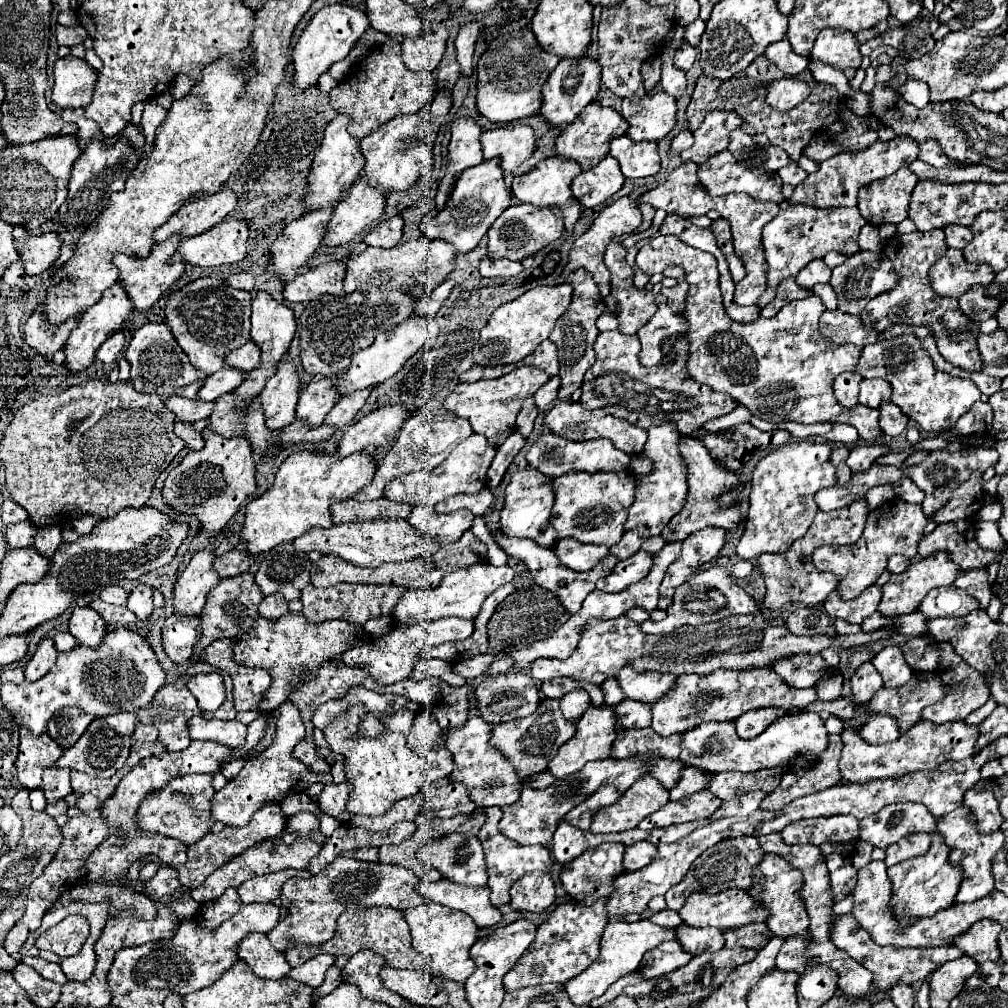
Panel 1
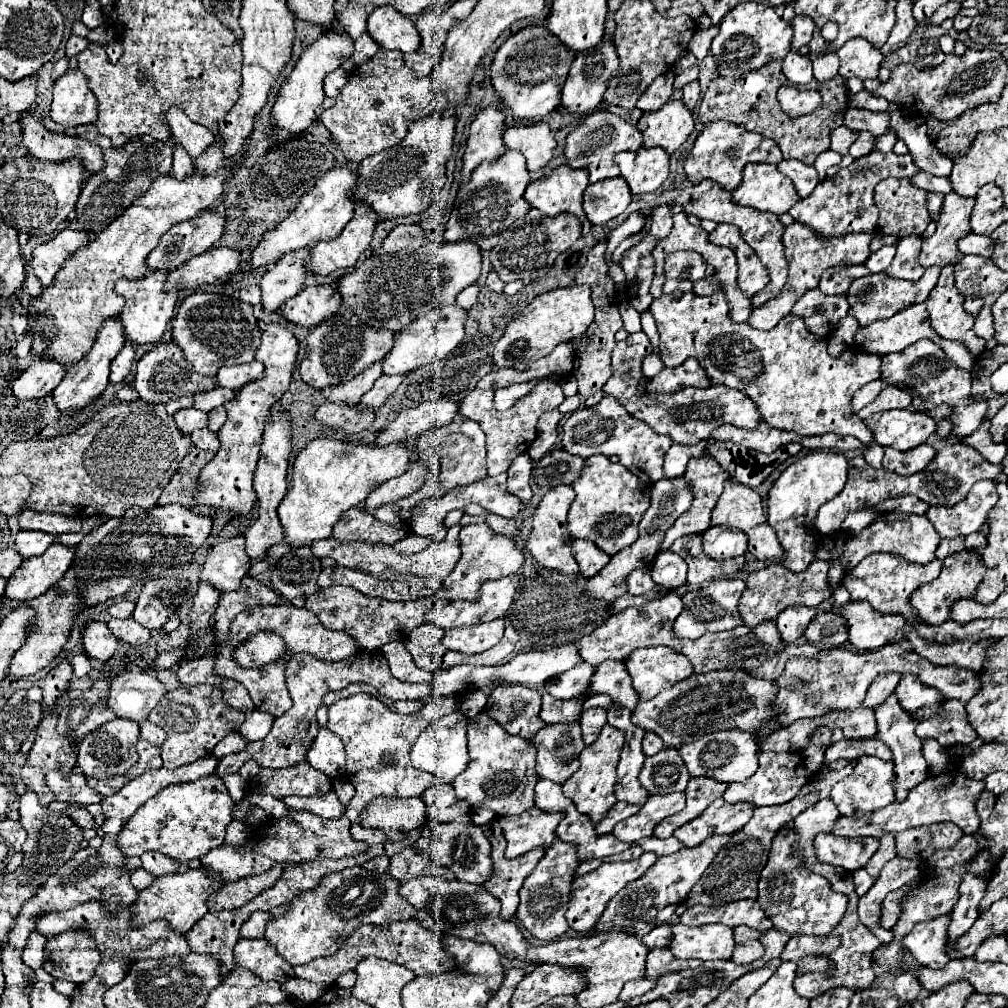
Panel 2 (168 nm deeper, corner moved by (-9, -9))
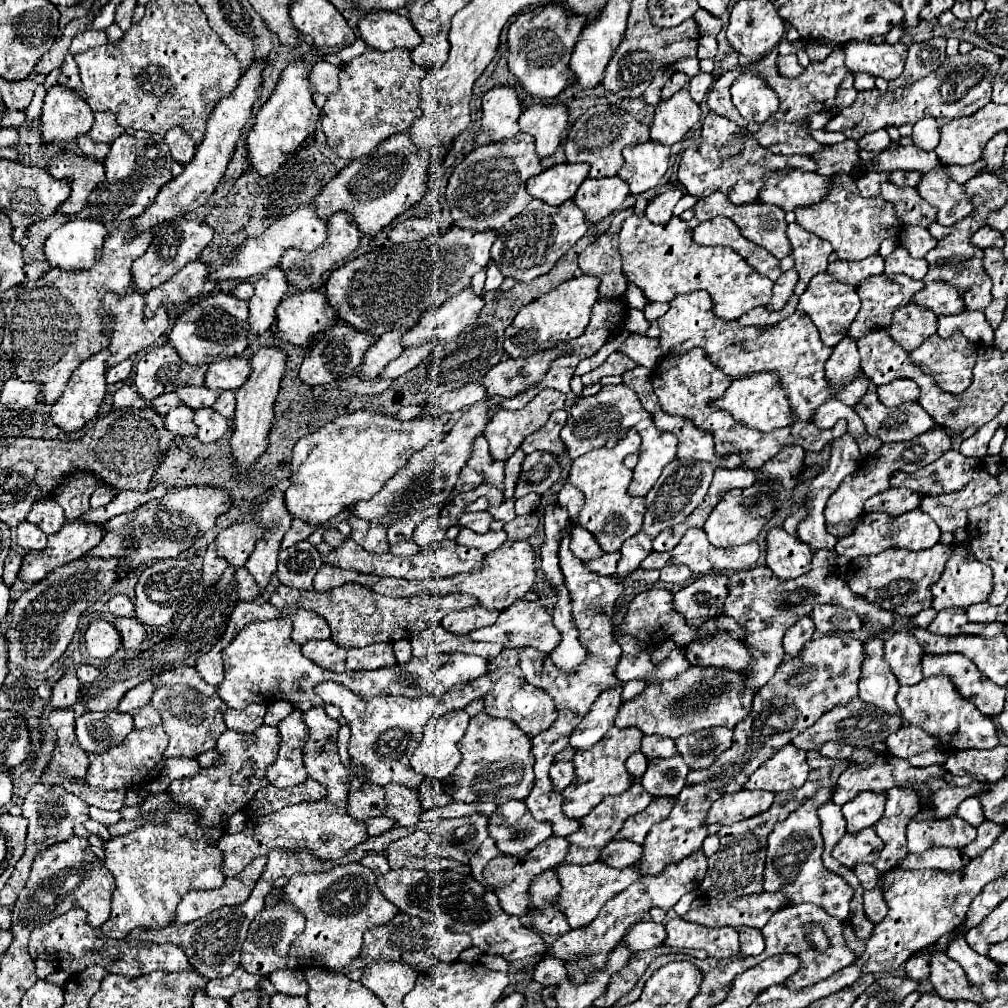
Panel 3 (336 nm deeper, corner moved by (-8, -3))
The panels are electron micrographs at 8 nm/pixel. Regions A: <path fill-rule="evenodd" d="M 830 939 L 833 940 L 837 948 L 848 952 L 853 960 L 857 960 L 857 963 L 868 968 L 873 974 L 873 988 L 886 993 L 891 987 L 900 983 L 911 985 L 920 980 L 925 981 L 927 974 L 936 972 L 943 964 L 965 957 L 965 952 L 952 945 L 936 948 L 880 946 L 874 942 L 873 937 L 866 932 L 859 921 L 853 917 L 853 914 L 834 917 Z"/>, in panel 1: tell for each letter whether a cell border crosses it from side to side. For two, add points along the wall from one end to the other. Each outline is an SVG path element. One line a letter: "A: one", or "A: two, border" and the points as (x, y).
A: one

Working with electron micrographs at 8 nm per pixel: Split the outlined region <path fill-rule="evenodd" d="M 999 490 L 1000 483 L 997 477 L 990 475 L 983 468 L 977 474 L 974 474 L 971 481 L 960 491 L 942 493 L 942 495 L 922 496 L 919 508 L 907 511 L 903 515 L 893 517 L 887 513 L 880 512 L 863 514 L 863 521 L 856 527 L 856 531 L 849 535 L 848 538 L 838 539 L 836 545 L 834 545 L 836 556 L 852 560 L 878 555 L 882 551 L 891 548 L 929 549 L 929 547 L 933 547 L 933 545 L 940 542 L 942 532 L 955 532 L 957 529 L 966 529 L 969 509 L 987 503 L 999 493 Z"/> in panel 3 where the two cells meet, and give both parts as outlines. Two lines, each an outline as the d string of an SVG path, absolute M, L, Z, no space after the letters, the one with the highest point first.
M983 468L960 491L922 496L919 509L930 515L941 532L955 532L967 528L969 509L987 503L999 490L997 477Z
M921 509L907 511L903 515L893 517L887 513L867 513L863 514L863 521L856 527L856 531L849 535L848 538L838 539L834 550L836 556L845 557L847 560L857 559L860 557L869 557L878 555L882 551L891 548L901 548L908 550L929 549L939 543L942 532L939 527L930 518L929 514Z

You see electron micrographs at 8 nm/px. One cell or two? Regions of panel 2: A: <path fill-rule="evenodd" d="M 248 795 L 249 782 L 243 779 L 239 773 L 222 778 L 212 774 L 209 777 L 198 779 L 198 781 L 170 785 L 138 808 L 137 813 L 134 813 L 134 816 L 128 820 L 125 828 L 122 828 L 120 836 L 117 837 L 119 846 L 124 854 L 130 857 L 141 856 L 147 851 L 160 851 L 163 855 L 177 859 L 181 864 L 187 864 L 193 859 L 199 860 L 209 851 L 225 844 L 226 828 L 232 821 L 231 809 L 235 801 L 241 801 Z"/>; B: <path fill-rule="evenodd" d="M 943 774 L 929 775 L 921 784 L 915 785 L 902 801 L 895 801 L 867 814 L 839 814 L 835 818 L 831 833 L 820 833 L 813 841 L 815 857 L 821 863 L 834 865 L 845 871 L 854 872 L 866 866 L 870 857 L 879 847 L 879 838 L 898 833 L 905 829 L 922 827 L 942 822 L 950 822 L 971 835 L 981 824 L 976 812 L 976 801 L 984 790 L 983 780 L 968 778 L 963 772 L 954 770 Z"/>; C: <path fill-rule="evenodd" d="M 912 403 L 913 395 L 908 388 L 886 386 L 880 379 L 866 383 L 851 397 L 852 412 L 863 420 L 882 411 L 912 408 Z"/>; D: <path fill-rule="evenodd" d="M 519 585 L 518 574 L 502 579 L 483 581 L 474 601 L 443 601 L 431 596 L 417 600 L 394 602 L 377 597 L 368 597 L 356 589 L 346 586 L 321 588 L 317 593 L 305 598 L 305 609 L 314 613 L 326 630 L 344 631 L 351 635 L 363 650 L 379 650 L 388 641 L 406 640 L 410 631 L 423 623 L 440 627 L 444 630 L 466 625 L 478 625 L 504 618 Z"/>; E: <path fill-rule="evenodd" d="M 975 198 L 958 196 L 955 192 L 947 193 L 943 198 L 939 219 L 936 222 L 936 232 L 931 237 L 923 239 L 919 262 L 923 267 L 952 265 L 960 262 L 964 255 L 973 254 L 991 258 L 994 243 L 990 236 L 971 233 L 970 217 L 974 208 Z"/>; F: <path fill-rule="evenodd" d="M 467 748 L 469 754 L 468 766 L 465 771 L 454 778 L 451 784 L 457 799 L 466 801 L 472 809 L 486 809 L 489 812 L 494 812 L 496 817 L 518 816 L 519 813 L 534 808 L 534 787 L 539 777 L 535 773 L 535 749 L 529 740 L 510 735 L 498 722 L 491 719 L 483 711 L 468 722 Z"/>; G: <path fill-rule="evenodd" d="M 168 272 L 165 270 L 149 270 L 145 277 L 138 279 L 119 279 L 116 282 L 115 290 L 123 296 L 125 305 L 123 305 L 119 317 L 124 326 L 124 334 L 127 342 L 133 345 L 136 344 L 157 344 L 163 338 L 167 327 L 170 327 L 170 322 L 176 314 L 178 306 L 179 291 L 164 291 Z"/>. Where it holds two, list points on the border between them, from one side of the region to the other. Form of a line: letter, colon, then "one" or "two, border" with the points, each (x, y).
A: two, border (221, 778), (227, 793), (234, 801)
B: two, border (831, 833), (850, 837), (870, 835), (878, 838)
C: two, border (887, 386), (871, 400), (856, 413)
D: two, border (444, 602), (432, 607), (423, 616), (423, 622)
E: two, border (970, 231), (956, 242), (958, 250), (963, 255)
F: one
G: one

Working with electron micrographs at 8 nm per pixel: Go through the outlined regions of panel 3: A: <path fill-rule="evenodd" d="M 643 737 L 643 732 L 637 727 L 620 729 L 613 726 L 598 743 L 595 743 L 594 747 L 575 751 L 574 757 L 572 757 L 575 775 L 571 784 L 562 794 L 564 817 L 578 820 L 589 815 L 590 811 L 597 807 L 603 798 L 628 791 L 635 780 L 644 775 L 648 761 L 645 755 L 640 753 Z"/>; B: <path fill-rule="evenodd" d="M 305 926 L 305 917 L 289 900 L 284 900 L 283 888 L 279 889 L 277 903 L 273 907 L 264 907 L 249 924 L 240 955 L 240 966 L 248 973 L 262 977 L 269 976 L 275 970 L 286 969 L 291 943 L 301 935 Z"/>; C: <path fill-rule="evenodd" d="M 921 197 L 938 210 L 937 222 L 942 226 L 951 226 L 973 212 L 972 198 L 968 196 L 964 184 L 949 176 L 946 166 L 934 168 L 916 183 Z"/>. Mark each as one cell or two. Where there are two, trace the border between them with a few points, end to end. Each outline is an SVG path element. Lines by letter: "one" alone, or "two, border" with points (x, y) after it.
A: two, border (639, 752), (634, 752), (624, 763), (628, 772), (636, 779)
B: one
C: one

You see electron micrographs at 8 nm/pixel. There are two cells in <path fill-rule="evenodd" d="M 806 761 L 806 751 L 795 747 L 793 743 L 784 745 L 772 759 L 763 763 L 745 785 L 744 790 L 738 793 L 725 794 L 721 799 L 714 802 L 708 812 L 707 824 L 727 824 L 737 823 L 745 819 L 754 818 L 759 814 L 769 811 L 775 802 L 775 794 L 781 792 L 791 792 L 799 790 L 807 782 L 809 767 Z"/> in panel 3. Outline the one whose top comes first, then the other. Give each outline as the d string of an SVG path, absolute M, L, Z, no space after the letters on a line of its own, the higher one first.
M788 743L751 775L744 790L773 793L799 790L807 782L810 769L807 765L806 751Z
M742 790L725 794L710 807L707 824L726 826L764 814L775 802L775 794L764 790Z

